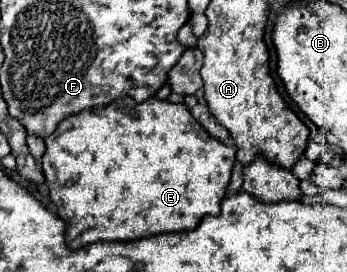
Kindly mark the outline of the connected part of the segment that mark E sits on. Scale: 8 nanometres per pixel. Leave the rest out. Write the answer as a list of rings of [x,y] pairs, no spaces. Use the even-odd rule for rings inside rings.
[[[119,98],[119,102],[113,102],[111,106],[83,110],[59,124],[45,140],[47,152],[41,166],[51,202],[57,206],[57,216],[67,222],[65,242],[71,250],[99,240],[123,242],[151,234],[193,230],[203,216],[221,212],[221,200],[225,198],[231,180],[237,150],[235,146],[225,146],[217,138],[211,138],[195,120],[193,134],[187,134],[191,120],[193,118],[183,104],[151,98],[139,106],[131,102],[131,98]]]

